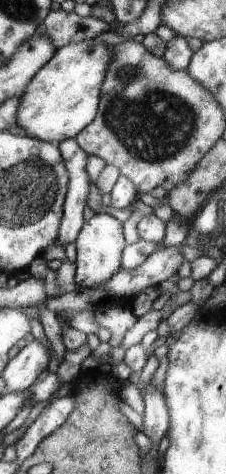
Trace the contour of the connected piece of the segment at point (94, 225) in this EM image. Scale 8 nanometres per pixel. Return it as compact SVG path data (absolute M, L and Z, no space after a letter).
M95 214L83 224L76 237L76 272L74 281L80 291L90 290L105 285L115 276L121 265L121 251L125 249L123 222L110 214Z

